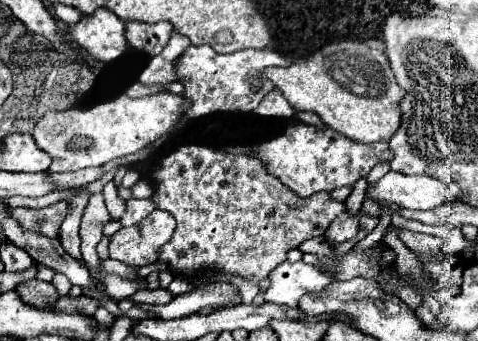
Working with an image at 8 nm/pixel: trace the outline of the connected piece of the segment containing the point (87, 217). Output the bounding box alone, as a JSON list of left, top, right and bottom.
[79,194,111,272]

